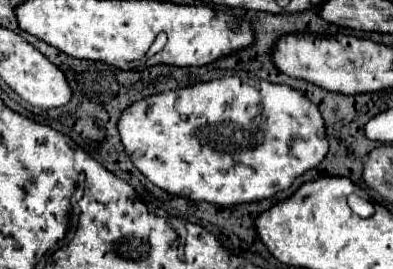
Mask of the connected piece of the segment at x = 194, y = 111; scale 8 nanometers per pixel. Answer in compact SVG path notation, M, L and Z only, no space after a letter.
M228 75L228 77L216 79L216 81L208 81L208 83L198 83L196 87L184 87L180 91L164 91L160 95L152 95L148 99L132 103L132 107L128 107L128 111L124 111L124 115L120 117L118 131L120 131L122 143L126 147L126 155L154 185L158 185L160 189L164 189L172 195L188 197L194 201L218 203L218 205L238 205L238 203L254 203L254 201L270 199L278 191L286 191L294 183L296 177L314 169L328 153L328 137L326 137L324 119L322 119L318 107L306 95L302 95L300 91L296 91L288 85L276 85L270 81L258 81L252 87L252 85L246 85L244 81L240 81L240 77L236 77L236 75Z

